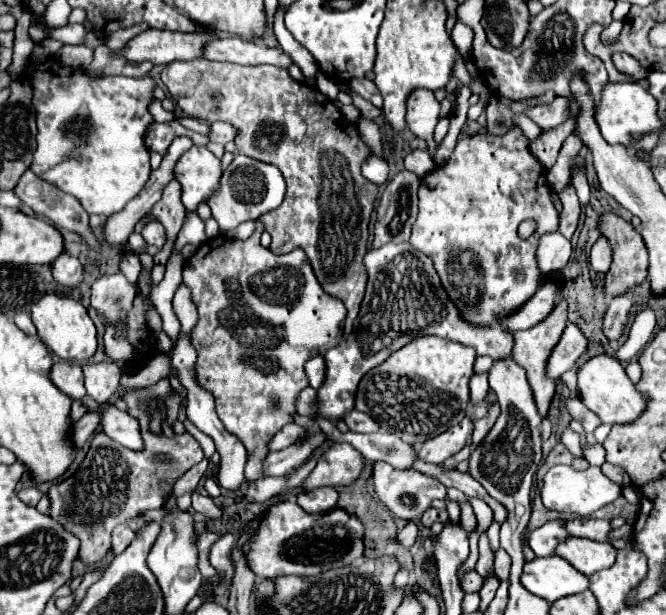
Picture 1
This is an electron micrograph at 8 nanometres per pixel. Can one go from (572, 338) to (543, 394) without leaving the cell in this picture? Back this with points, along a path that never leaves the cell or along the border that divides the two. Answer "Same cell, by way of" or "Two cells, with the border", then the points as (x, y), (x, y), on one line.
Two cells, with the border (555, 381), (546, 376), (546, 364), (551, 356), (552, 348), (556, 347), (569, 323)

